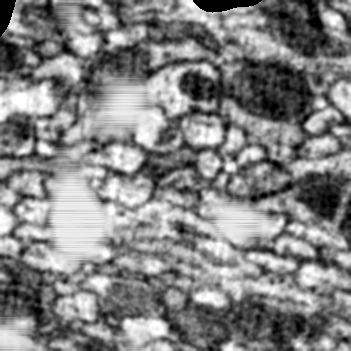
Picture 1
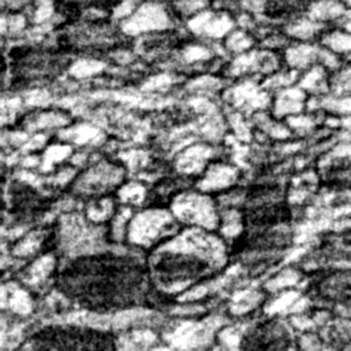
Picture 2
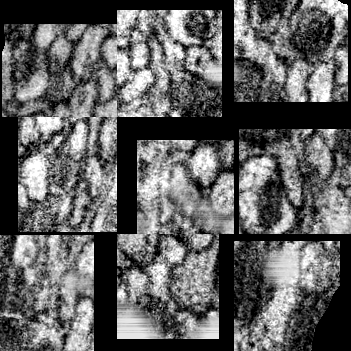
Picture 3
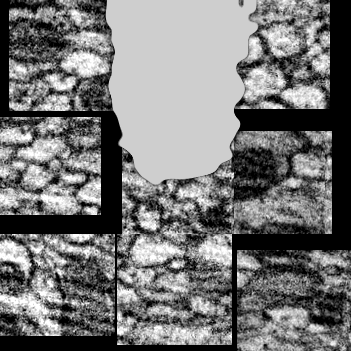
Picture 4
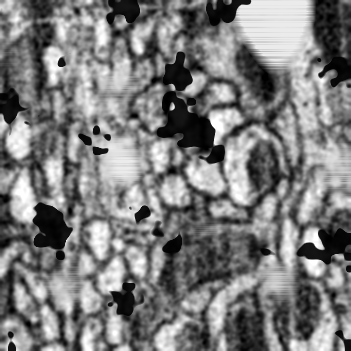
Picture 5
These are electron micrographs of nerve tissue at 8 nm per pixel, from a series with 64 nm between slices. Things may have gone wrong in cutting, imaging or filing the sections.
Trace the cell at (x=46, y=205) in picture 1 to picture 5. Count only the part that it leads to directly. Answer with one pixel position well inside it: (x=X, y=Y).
(x=111, y=279)

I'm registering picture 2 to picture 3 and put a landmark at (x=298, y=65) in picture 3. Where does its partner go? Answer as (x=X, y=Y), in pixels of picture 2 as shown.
(x=296, y=277)

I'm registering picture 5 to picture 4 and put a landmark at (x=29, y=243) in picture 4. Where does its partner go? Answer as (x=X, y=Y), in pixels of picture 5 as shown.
(x=157, y=322)

